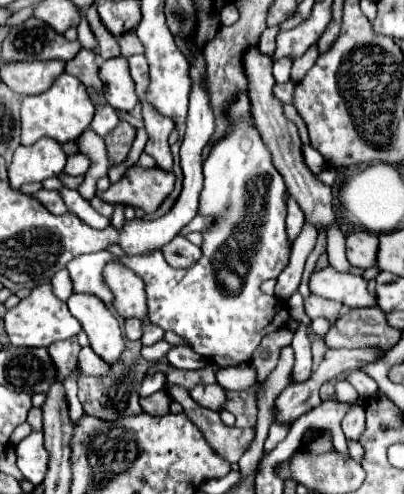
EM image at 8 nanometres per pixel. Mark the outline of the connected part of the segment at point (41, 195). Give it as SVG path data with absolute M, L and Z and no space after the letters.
M39 190L39 192L31 194L31 198L39 200L51 214L65 214L67 212L67 208L65 208L57 190Z

